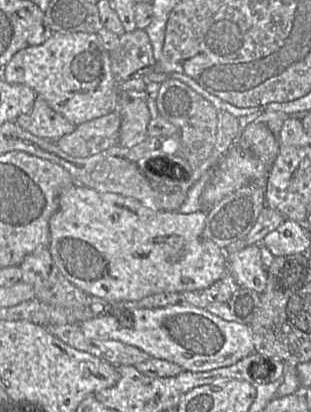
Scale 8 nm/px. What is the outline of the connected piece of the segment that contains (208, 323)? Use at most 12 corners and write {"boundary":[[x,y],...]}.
{"boundary":[[189,304],[107,305],[79,325],[191,372],[254,353],[248,325]]}

